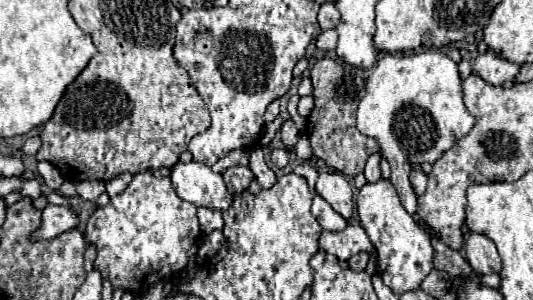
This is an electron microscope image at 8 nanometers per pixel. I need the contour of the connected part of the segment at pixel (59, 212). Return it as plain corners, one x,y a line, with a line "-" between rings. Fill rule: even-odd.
48,204
42,210
42,224
38,230
30,232
30,240
32,242
40,242
40,240
54,240
56,236
60,236
66,230
72,230
78,224
78,218
74,216
74,212
66,206
52,206

